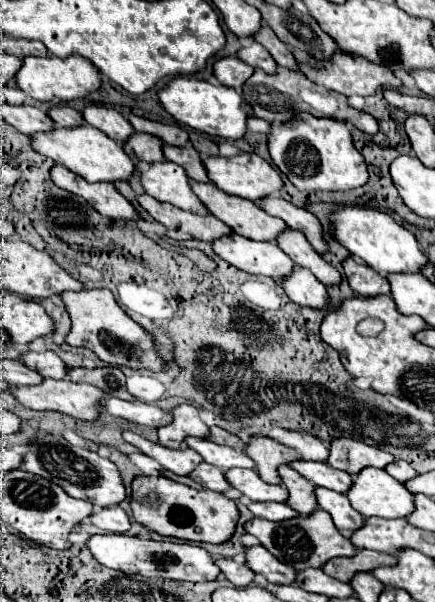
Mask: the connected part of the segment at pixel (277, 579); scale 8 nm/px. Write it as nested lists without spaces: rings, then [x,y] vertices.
[[[262,545],[258,547],[248,547],[246,549],[246,557],[248,557],[248,567],[258,573],[264,575],[270,583],[274,585],[292,585],[296,581],[296,569],[290,569],[290,565],[280,563],[274,555],[270,555],[270,551]]]

